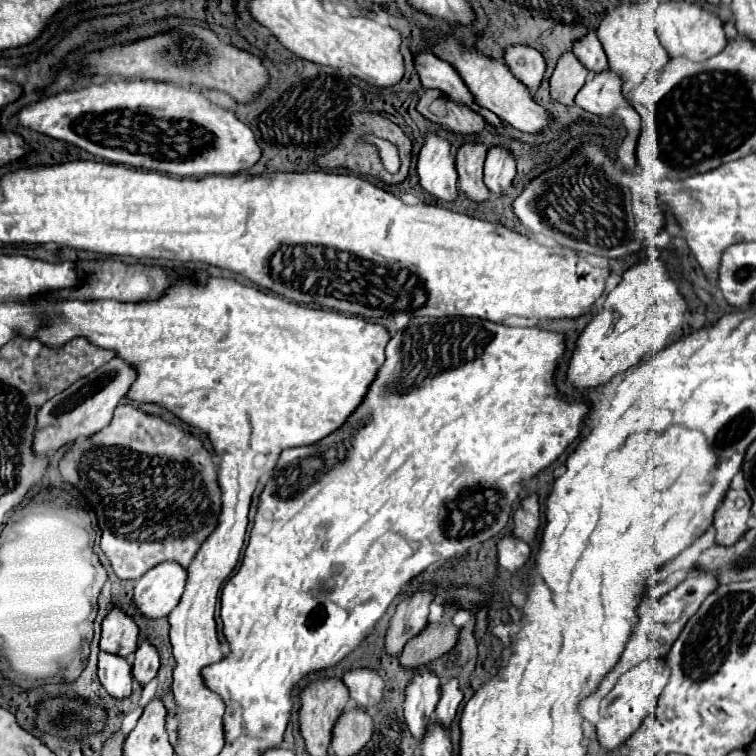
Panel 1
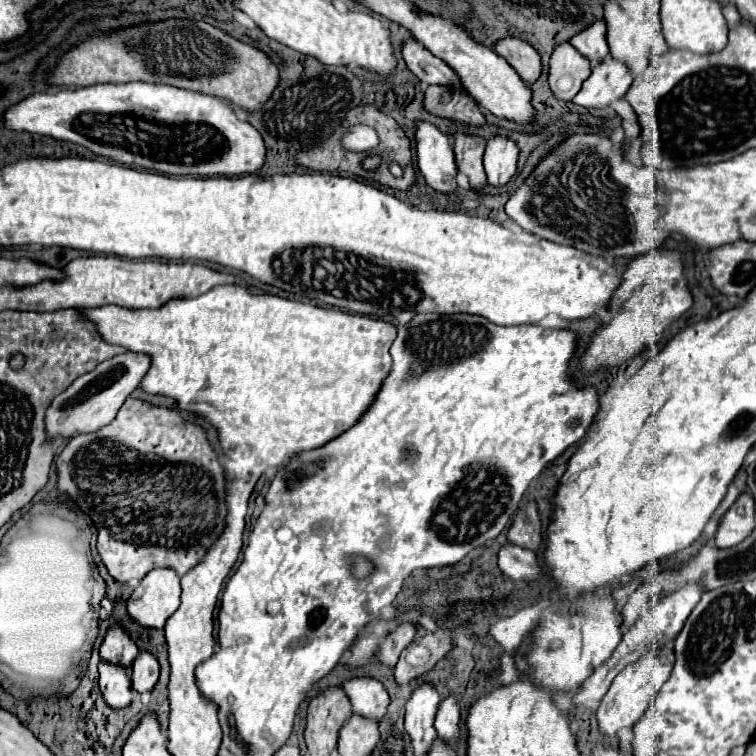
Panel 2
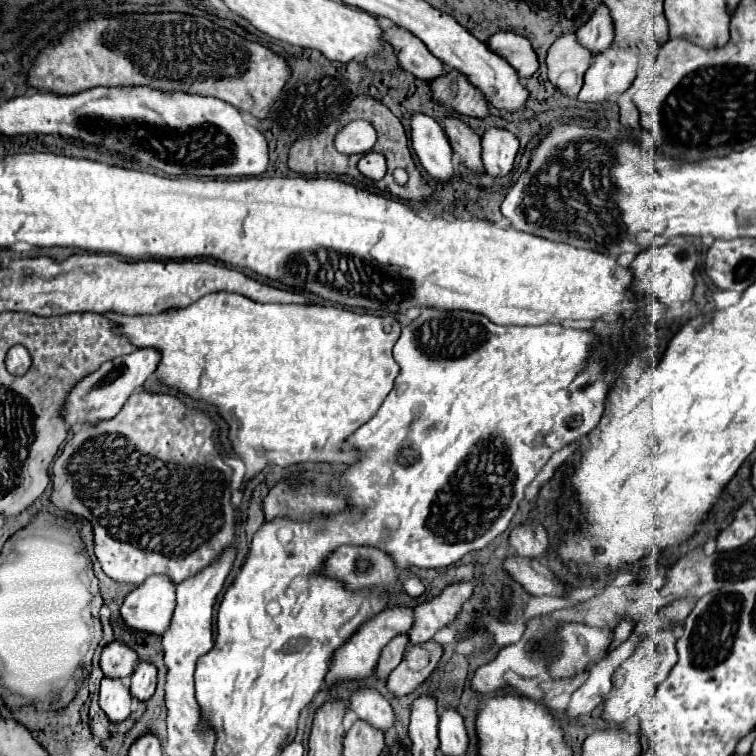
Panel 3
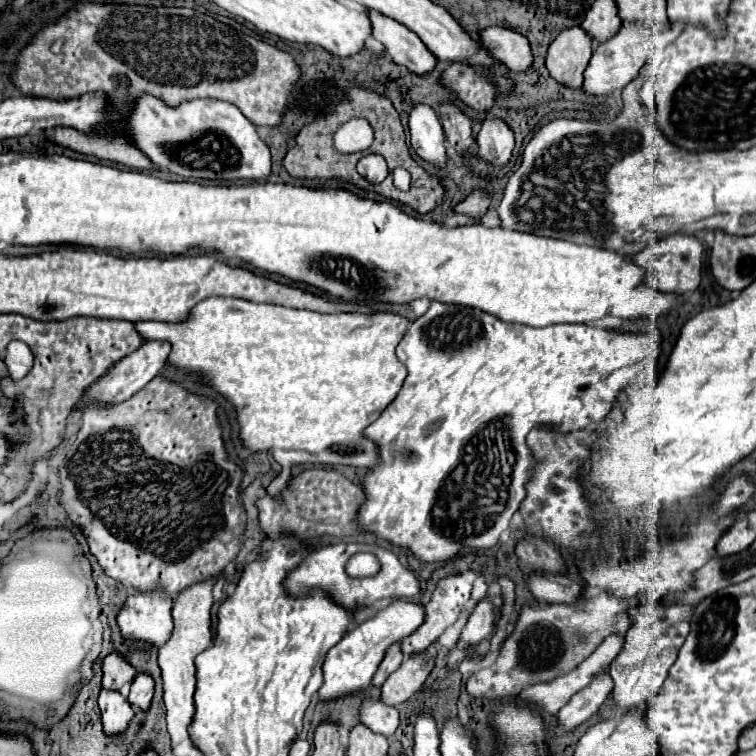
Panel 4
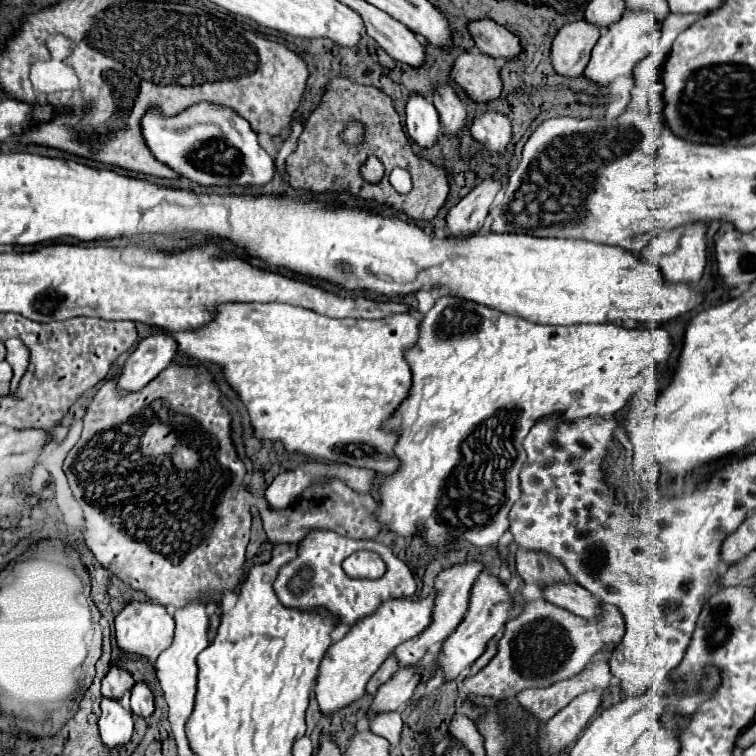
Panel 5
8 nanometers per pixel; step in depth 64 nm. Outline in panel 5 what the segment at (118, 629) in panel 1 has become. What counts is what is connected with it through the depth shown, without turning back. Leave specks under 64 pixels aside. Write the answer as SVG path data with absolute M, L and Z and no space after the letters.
M112 664L110 672L102 680L102 696L110 700L120 700L124 692L128 692L134 684L136 684L134 678L126 670Z

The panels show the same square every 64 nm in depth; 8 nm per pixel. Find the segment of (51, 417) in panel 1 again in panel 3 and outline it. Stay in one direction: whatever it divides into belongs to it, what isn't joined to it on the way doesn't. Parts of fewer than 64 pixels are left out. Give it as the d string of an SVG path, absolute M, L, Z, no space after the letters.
M140 348L132 354L120 356L116 360L102 364L100 370L86 376L84 380L80 380L74 386L74 390L70 392L70 396L66 398L66 408L62 412L66 418L66 424L70 428L74 428L76 424L100 422L100 420L114 418L116 412L120 412L124 402L130 398L130 394L140 390L144 386L144 382L156 372L158 362L160 362L160 352L156 352L156 348L146 348L146 350Z

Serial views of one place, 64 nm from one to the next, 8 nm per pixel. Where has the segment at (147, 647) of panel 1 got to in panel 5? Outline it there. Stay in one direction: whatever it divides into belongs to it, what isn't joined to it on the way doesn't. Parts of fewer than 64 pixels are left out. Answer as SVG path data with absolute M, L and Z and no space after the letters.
M138 682L132 688L132 714L140 716L140 718L150 718L154 712L154 698L152 692L148 690L148 686L144 682Z

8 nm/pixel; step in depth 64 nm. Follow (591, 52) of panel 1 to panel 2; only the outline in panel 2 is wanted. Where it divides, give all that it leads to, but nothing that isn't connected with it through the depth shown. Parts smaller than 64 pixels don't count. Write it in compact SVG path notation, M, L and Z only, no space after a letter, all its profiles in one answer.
M596 20L596 24L590 24L588 28L584 28L584 32L578 32L570 42L576 50L584 52L584 56L592 64L598 64L602 58L606 58L610 54L608 42L606 42L604 20Z

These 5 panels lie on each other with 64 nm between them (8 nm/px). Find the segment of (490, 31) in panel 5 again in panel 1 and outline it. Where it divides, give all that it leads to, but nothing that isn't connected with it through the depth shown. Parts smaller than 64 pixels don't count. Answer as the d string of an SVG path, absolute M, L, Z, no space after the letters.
M512 44L504 50L504 62L512 70L512 74L524 86L528 86L530 92L538 90L542 76L544 76L544 70L546 70L544 58L538 50L524 46L524 44Z

